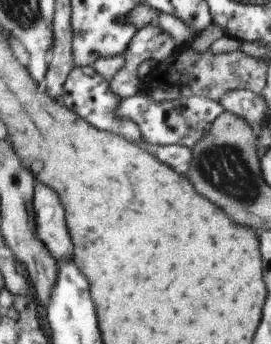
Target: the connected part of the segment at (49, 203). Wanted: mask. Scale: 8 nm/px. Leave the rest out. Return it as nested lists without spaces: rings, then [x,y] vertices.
[[[37,183],[37,191],[32,192],[33,213],[36,218],[37,237],[47,246],[56,263],[72,261],[72,243],[63,223],[63,209],[57,195]]]

